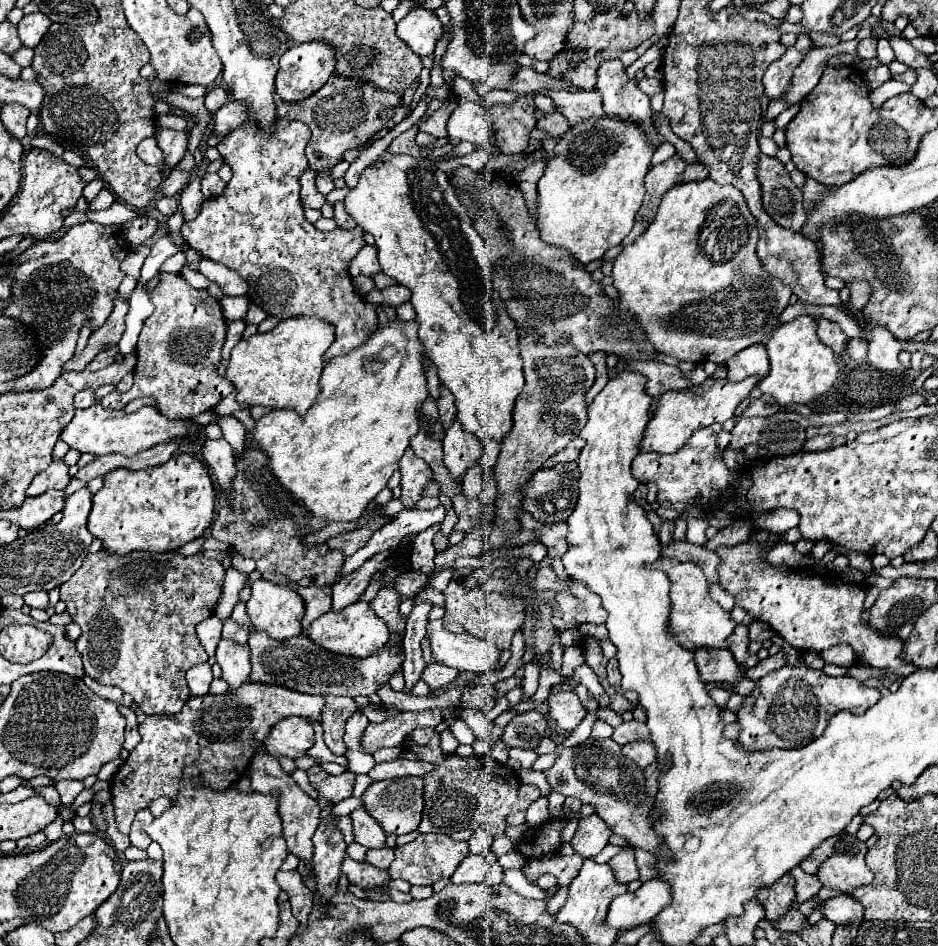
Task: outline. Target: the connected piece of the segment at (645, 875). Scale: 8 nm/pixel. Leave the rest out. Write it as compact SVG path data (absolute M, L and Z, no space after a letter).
M637 848L635 849L635 859L641 882L646 882L647 880L657 877L657 872L655 872L655 868L653 868L653 864L655 864L655 856L653 854Z

